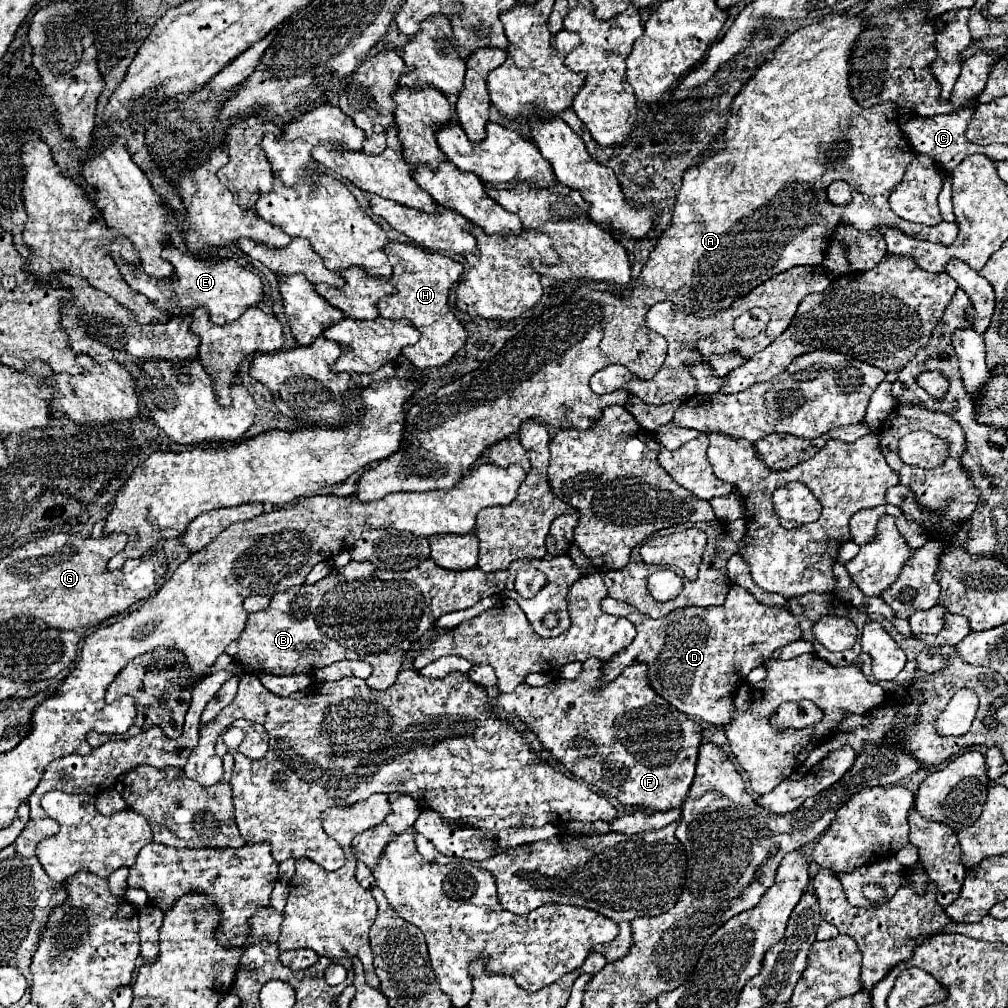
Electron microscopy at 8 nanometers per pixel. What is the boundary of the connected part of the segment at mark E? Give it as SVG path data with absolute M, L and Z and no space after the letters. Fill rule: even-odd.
M164 247L164 259L174 267L172 277L168 279L156 279L146 275L144 271L134 269L126 259L122 259L118 253L110 253L120 267L120 273L128 281L128 285L134 291L140 291L146 295L156 307L160 307L164 313L170 315L186 315L194 311L194 307L204 305L210 311L210 321L216 325L224 325L230 321L236 321L240 313L246 311L250 305L258 305L262 299L262 281L252 271L240 267L234 259L222 259L222 261L210 261L200 259L190 253L182 253L176 247Z

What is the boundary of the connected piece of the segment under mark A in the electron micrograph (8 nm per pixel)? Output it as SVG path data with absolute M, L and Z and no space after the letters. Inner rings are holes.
M838 15L806 25L784 39L784 43L770 53L766 63L732 101L730 119L724 125L724 147L714 157L686 169L672 221L658 237L634 289L628 295L596 291L590 287L576 289L566 301L546 309L540 317L526 323L516 337L512 337L476 371L466 373L454 383L438 389L434 395L414 403L406 415L402 447L364 473L358 481L356 497L360 501L376 501L398 491L448 491L472 469L474 461L486 447L508 439L520 429L524 419L530 417L554 429L586 431L588 427L594 427L604 407L624 405L628 399L626 389L612 391L610 395L596 395L588 385L596 371L608 365L624 365L632 377L644 381L652 379L666 359L666 339L646 327L646 313L654 303L672 301L688 307L698 317L714 315L782 271L796 265L820 265L828 249L830 227L836 231L838 223L848 223L860 231L894 227L914 239L952 245L958 235L956 223L942 221L936 227L914 225L894 215L888 205L888 195L900 177L904 177L914 151L908 147L892 103L860 109L852 99L852 91L848 91L850 51L852 41L856 41L860 31L860 17ZM834 181L846 181L850 185L852 201L848 205L834 205L826 197L824 191Z

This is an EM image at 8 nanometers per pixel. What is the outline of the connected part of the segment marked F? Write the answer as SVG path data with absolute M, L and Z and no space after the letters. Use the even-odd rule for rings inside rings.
M590 657L582 663L582 673L576 679L556 679L542 687L520 683L512 693L500 693L496 705L502 709L516 709L516 717L536 733L542 745L558 757L560 763L564 763L578 779L592 787L600 787L622 805L640 805L654 811L668 811L668 807L680 809L694 779L694 767L702 743L702 725L664 703L660 695L654 695L652 687L648 687L648 667L634 663L604 689L596 687L600 671L602 663L596 657Z

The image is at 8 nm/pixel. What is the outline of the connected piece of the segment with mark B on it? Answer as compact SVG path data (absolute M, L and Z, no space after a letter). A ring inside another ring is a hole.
M432 559L422 561L410 571L380 571L368 561L350 561L344 567L334 567L324 579L314 585L298 585L284 593L276 593L268 609L248 615L246 627L236 641L226 647L226 653L244 667L250 675L292 675L292 673L316 673L318 669L342 659L366 661L374 667L374 673L366 679L372 689L390 687L402 669L404 657L410 655L412 645L446 613L472 607L484 597L500 595L506 583L508 571L484 573L478 567L466 571L448 571L438 567Z

